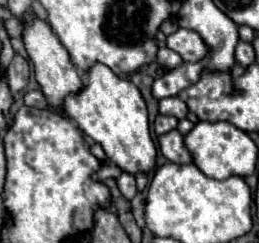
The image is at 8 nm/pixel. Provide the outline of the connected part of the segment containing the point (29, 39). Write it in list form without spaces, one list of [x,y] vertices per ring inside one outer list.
[[[38,18],[32,26],[24,26],[24,46],[30,56],[30,62],[34,64],[36,80],[38,80],[42,92],[46,94],[46,98],[50,98],[50,106],[54,106],[54,110],[58,110],[58,114],[62,114],[62,98],[66,98],[66,94],[70,94],[70,90],[78,90],[78,86],[82,86],[82,74],[72,66],[66,48],[54,36],[50,24],[40,22]]]

